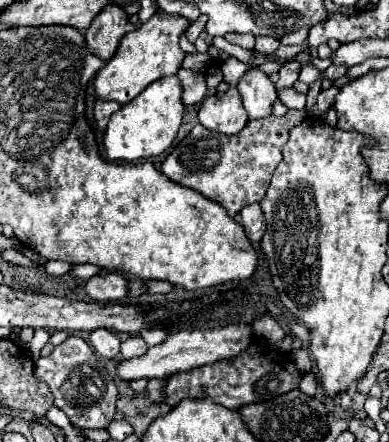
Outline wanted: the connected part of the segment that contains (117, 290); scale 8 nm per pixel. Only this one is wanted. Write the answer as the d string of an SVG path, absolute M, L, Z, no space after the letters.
M108 273L108 275L94 275L92 279L86 281L84 289L92 301L110 303L126 295L126 285L128 285L128 279L124 275Z

